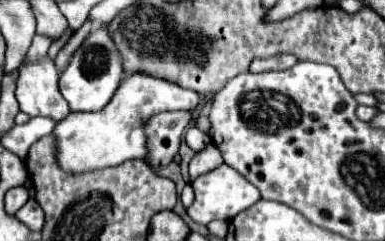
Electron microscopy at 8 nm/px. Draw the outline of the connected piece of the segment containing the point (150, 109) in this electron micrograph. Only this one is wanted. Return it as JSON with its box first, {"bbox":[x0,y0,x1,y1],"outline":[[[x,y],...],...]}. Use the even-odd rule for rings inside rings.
{"bbox":[54,72,200,172],"outline":[[[144,72],[132,74],[122,80],[114,98],[98,112],[70,112],[58,122],[54,134],[58,138],[58,162],[64,170],[86,172],[108,166],[118,166],[132,158],[146,154],[146,124],[148,120],[166,110],[192,110],[200,102],[200,94],[182,88],[162,78],[152,78]]]}

